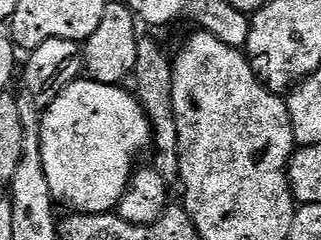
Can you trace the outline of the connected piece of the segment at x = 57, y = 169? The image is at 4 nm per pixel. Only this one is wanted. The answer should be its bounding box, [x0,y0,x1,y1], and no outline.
[40,77,152,215]

